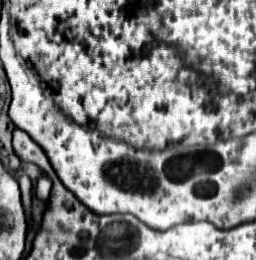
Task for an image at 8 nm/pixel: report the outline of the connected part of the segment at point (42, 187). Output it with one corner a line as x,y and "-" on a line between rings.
41,177
37,181
37,185
35,185
35,197
43,199
43,201
47,201
51,197
51,181
49,181
49,177

